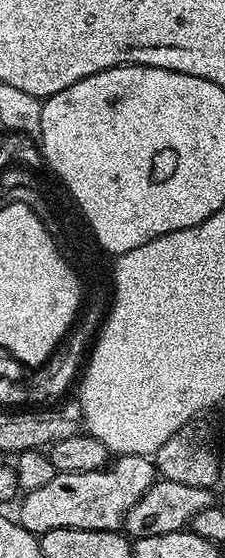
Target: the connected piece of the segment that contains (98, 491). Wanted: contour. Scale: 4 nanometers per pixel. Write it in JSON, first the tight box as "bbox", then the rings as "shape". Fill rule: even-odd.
{"bbox":[17,454,157,535],"shape":[[[125,454],[114,459],[115,470],[104,468],[93,472],[73,472],[72,474],[56,473],[49,484],[44,484],[36,490],[28,490],[22,495],[23,503],[19,506],[17,521],[30,534],[41,535],[53,528],[81,528],[82,530],[119,530],[123,524],[123,517],[145,496],[145,492],[157,480],[155,463],[150,457],[142,454]]]}

